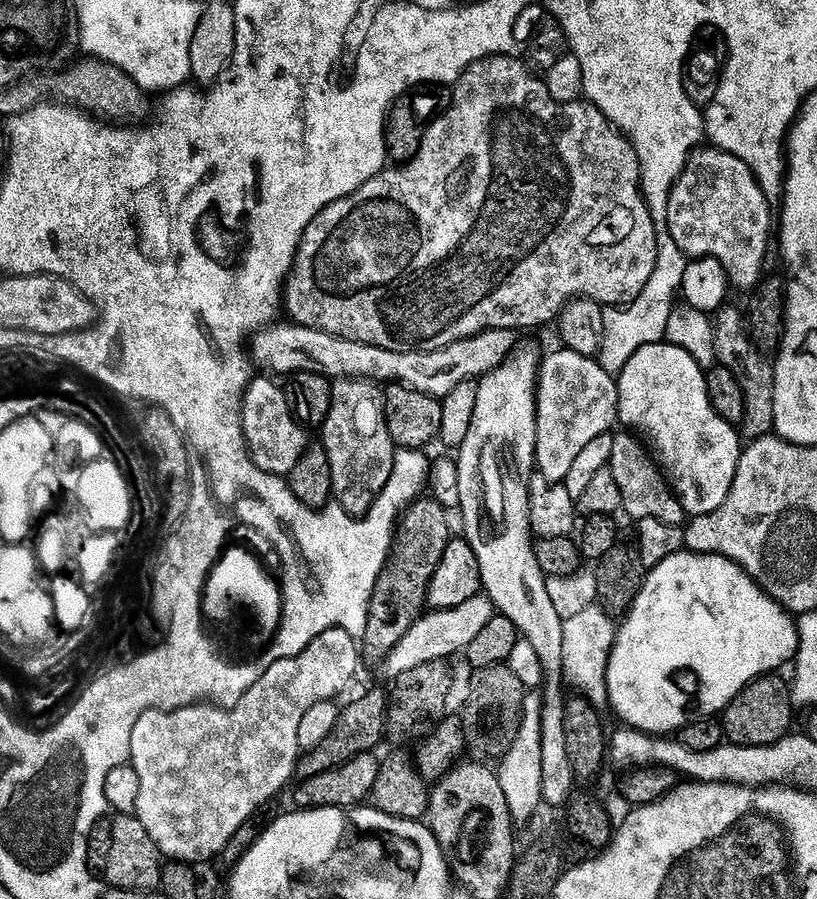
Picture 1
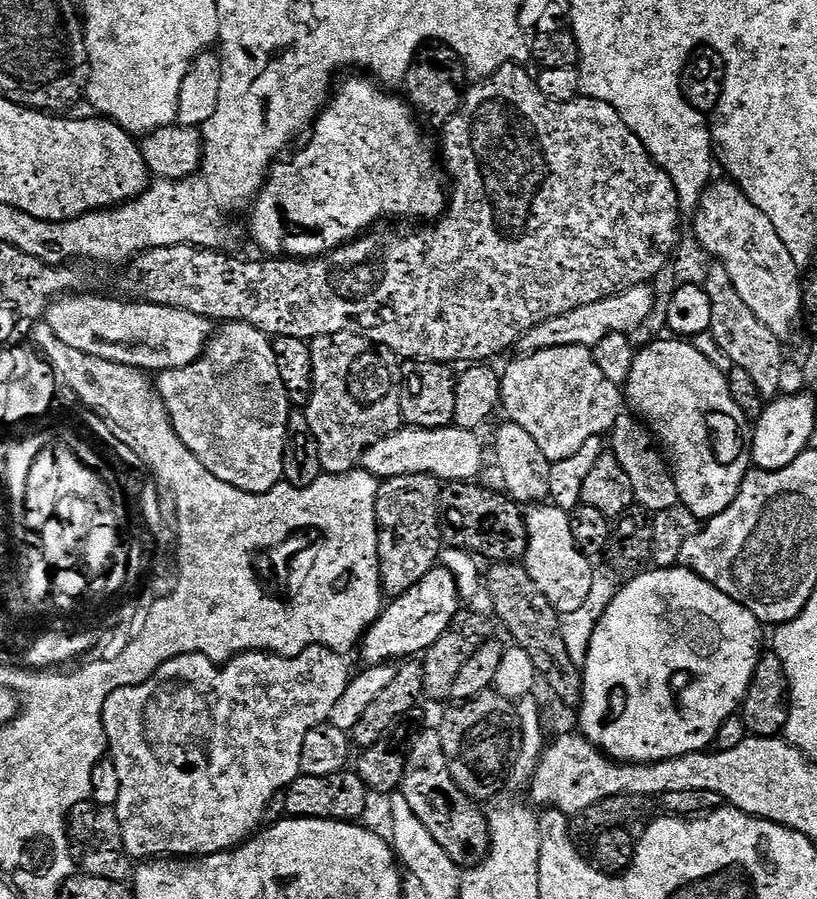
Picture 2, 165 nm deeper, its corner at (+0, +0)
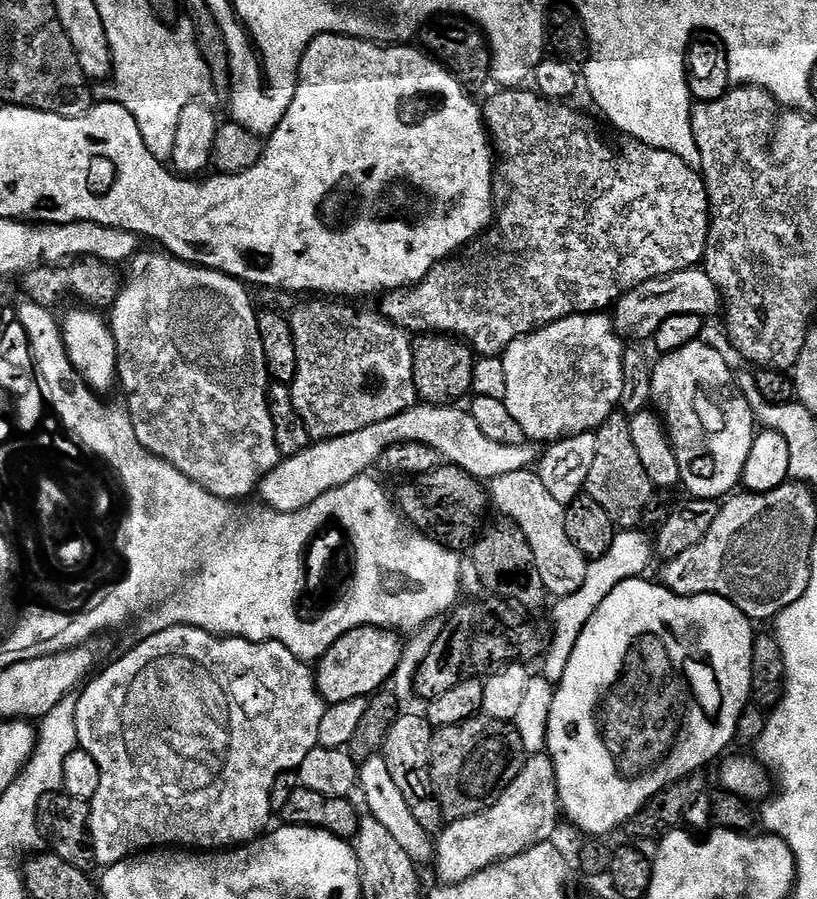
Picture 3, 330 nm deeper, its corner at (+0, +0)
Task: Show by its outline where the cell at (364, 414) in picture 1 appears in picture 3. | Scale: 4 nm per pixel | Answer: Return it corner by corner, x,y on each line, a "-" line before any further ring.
316,298
313,304
304,304
290,312
290,323
294,342
298,350
298,370
291,384
292,401
302,418
306,422
306,430
313,441
333,440
346,434
354,434
354,430
366,430
366,426
374,426
374,422
386,422
386,418
394,418
394,414
402,414
406,410
416,407
418,397
414,386
414,354
412,353
413,337
396,324
390,323
379,311
363,312
360,308
351,308
348,302
332,302
327,304
327,299

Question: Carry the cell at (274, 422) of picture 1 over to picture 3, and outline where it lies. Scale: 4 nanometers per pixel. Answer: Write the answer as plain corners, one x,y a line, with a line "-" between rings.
140,250
132,257
132,269
129,270
128,276
126,272
126,283
121,287
120,295
110,309
110,327
116,343
116,375
119,387
124,387
124,396
128,399
128,417
132,420
138,442
145,453
156,456
169,469
186,474
186,478
198,482
198,486
202,486
210,494
221,496
223,500
243,501
243,496
248,496
251,492
253,495
259,489
260,483
275,470
282,459
278,442
274,442
274,418
268,405
270,377
258,330
258,308
252,305
252,300
248,297
249,289
232,276
216,272
213,268
197,268
196,265
188,264
177,256
170,256
163,250
155,251

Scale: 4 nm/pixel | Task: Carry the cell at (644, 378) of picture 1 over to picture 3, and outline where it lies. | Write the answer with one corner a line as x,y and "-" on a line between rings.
703,339
682,346
682,350
669,352
659,357
652,373
652,400
664,421
668,439
678,458
680,482
689,497
697,500
719,501
733,491
735,484
741,483
746,458
750,458
752,444
758,435
758,420
752,411
747,395
740,393
728,360
716,348
704,344

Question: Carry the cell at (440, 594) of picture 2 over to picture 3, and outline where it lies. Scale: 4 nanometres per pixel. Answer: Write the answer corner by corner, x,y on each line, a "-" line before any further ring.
355,628
342,634
342,638
314,664
316,689
325,705
375,696
393,679
403,648
401,637
386,628

